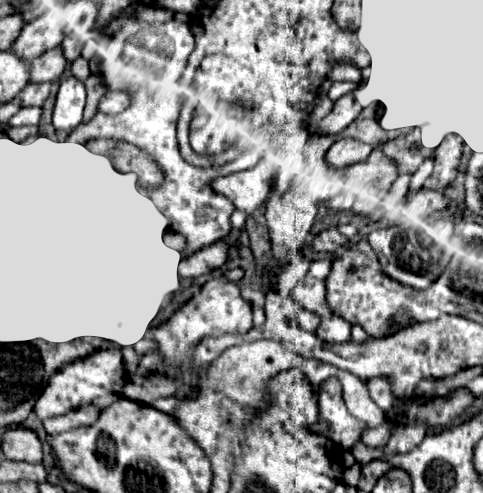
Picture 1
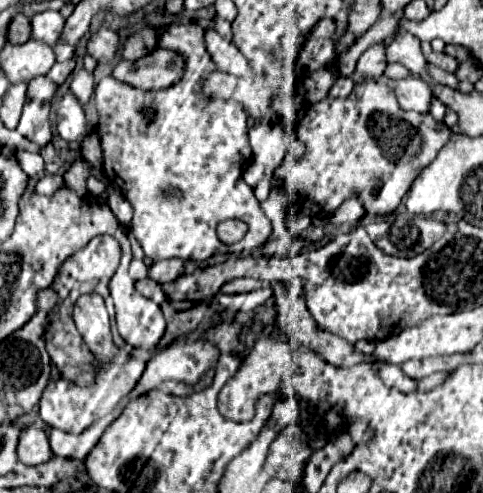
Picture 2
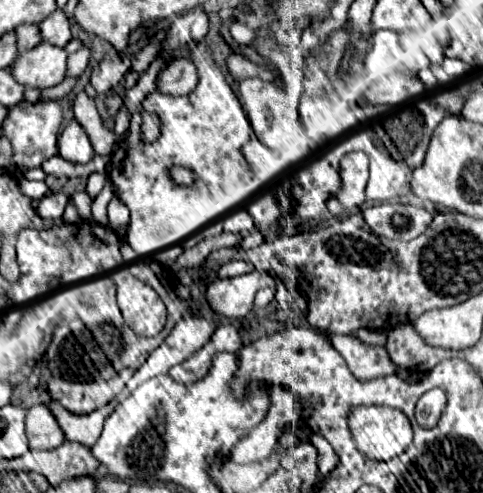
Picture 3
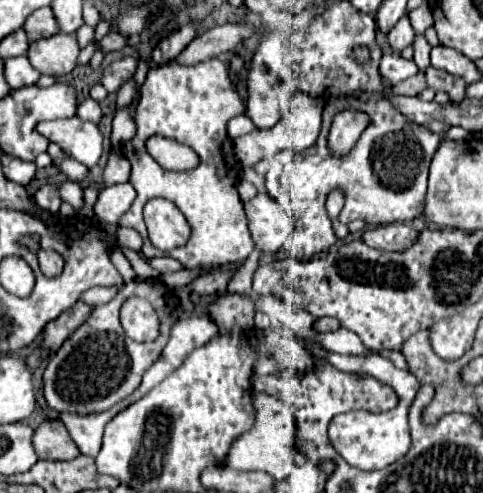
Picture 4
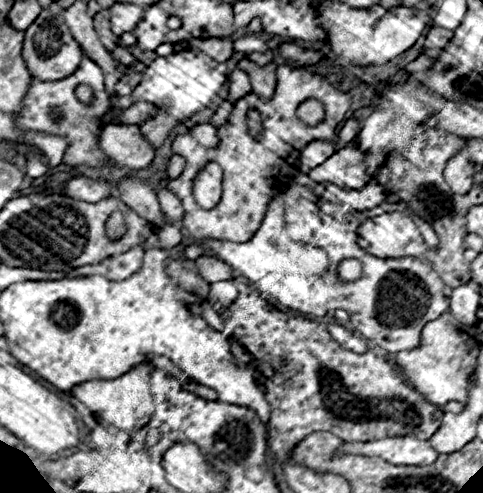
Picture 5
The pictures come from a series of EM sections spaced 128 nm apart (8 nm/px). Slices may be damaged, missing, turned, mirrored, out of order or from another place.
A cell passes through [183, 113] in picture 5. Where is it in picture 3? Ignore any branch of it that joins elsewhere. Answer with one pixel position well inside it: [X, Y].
[75, 146]

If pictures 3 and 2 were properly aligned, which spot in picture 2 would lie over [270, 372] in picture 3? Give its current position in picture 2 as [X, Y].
[269, 384]

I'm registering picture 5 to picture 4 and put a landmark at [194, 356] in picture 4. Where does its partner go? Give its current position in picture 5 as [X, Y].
[131, 293]

